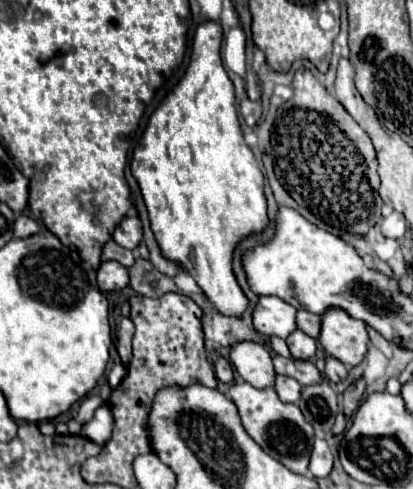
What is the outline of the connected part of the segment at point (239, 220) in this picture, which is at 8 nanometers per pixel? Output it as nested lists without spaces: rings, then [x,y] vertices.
[[[205,21],[197,27],[189,67],[179,85],[151,115],[149,125],[141,137],[141,147],[133,151],[131,173],[141,187],[151,219],[151,229],[163,257],[183,267],[221,315],[241,317],[249,307],[249,299],[233,273],[233,251],[243,239],[263,233],[263,229],[269,225],[269,217],[267,199],[263,193],[265,177],[251,149],[245,145],[239,127],[233,83],[227,77],[219,55],[221,39],[223,31],[219,23]]]

